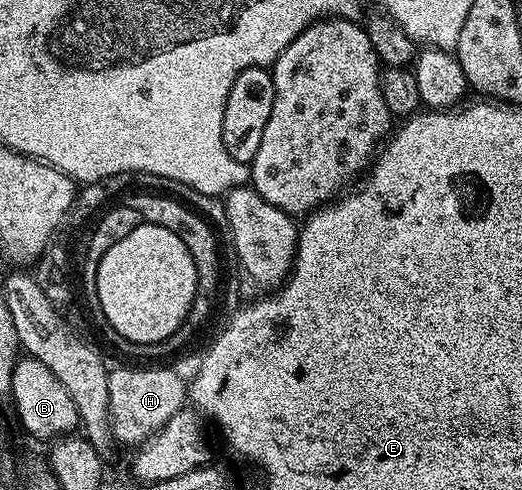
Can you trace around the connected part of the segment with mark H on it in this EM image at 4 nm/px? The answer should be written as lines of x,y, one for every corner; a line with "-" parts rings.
139,365
135,367
119,367
108,374
109,381
109,409
111,410
111,432
116,440
123,443
138,445
146,442
151,436
157,434
178,411
184,410
185,400
189,395
189,387
175,371
163,367
167,365

